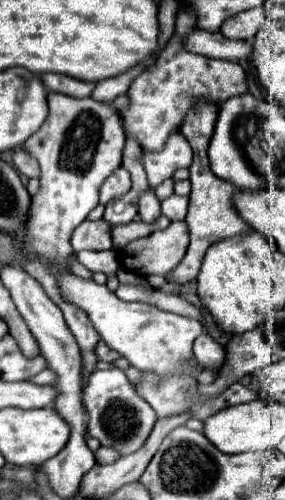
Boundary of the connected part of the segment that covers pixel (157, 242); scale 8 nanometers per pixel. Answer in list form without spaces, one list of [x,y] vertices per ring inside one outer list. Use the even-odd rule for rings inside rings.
[[[170,222],[166,230],[152,232],[150,236],[132,240],[128,246],[116,250],[116,258],[122,268],[132,270],[140,276],[152,276],[152,274],[168,274],[186,254],[188,248],[188,226],[186,222]]]

